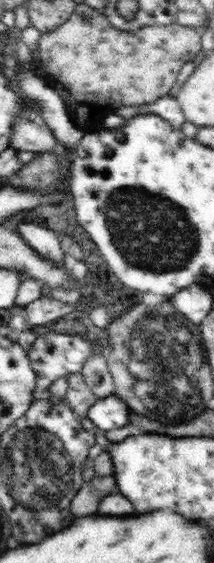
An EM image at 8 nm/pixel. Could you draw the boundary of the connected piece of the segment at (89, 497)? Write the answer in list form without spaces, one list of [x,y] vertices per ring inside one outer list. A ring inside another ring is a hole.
[[[113,475],[104,477],[93,477],[86,483],[82,483],[81,490],[71,502],[71,514],[73,516],[89,516],[98,510],[98,504],[107,494],[117,492],[117,484]]]

